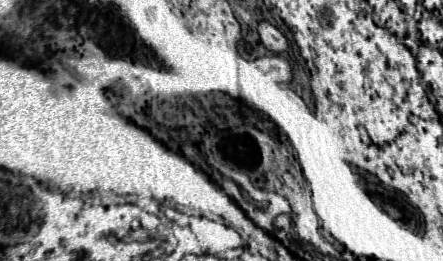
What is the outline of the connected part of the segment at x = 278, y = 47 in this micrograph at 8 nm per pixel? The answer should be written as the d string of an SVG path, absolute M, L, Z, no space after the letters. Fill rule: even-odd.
M260 21L258 25L258 33L260 33L260 41L266 49L270 49L272 53L284 53L288 49L288 41L286 37L268 21Z

